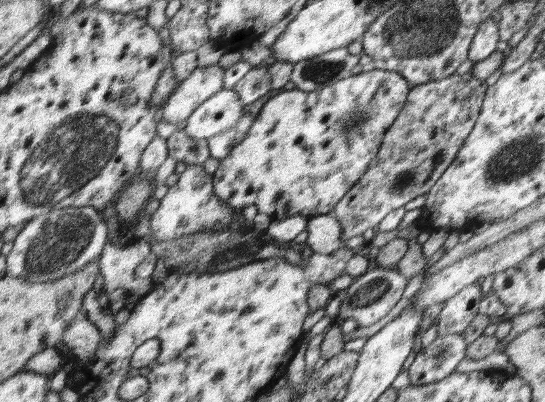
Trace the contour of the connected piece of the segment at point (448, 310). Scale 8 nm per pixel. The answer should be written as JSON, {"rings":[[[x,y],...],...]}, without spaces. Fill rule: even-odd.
{"rings":[[[472,283],[448,299],[438,316],[439,336],[460,334],[476,318],[481,301],[482,291],[478,283]]]}

